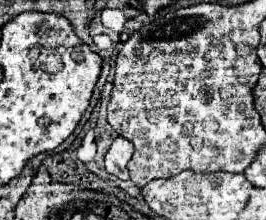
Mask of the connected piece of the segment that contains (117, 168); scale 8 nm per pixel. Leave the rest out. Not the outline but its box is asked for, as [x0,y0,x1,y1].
[104,136,134,180]

